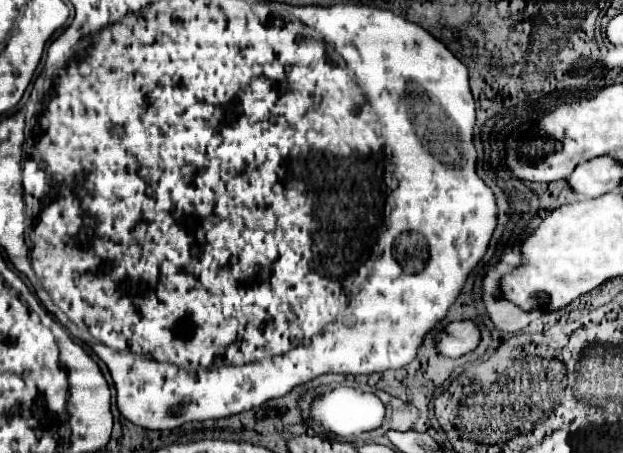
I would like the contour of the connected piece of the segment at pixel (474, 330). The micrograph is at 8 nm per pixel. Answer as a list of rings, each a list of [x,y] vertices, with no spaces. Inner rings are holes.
[[[472,320],[452,322],[438,334],[438,350],[448,358],[460,358],[474,352],[480,344],[480,328]]]

